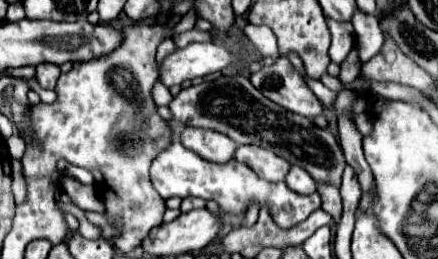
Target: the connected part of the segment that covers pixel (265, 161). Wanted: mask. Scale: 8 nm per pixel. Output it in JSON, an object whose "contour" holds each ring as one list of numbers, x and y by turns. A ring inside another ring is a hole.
{"contour":[[241,145,241,147,237,147,235,159,249,165,261,179,273,181,273,183,283,181,287,171,289,171,289,163,285,159,281,159,273,151,257,147,257,145]]}

